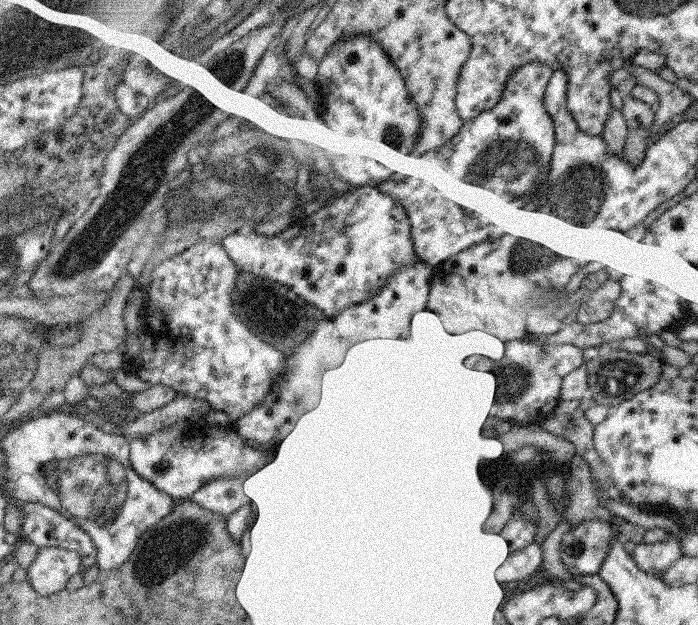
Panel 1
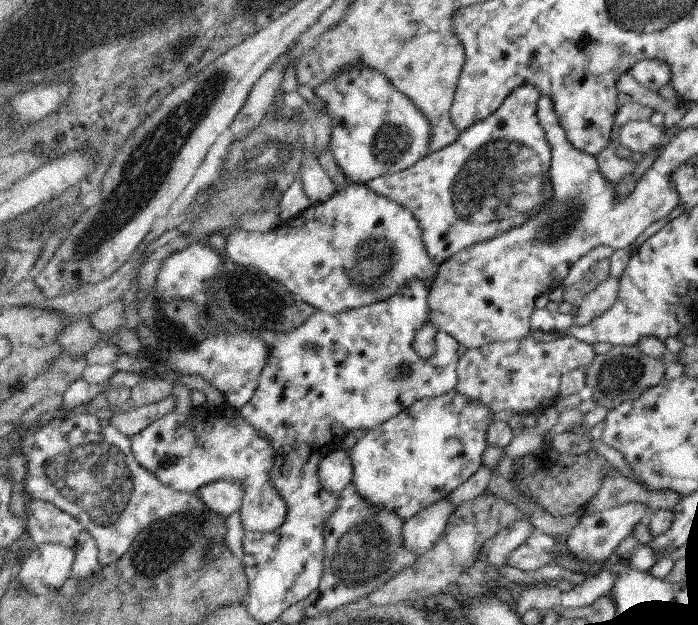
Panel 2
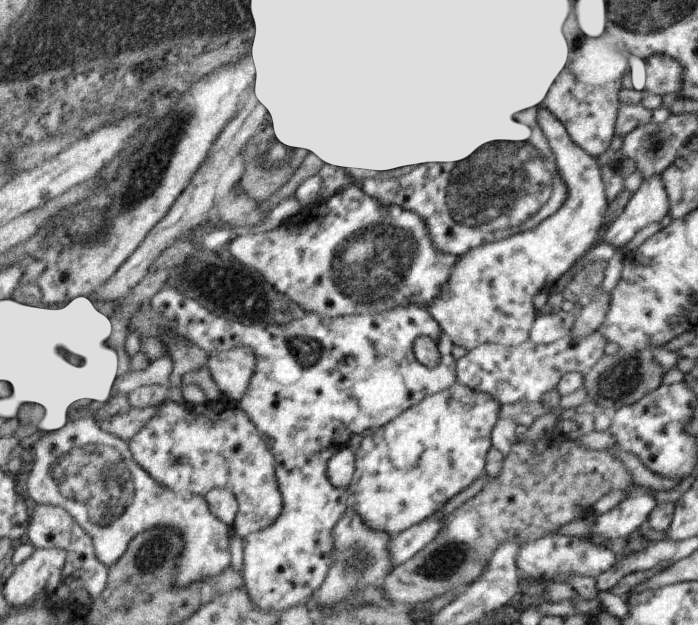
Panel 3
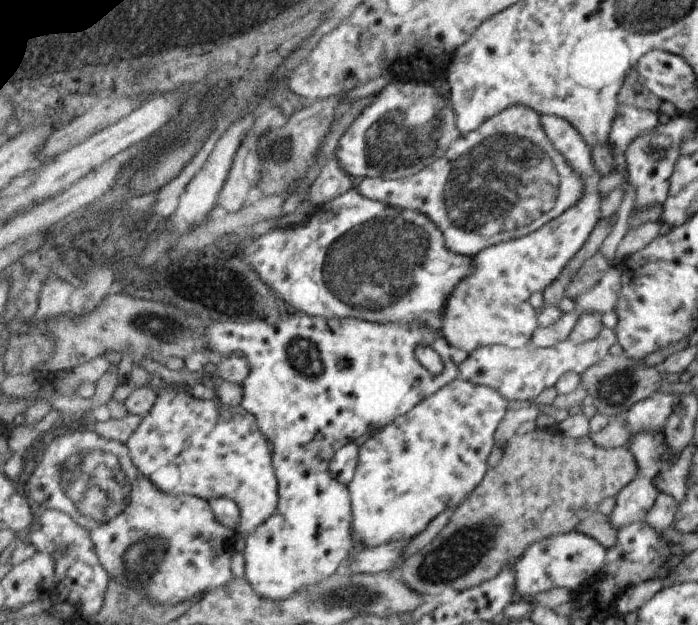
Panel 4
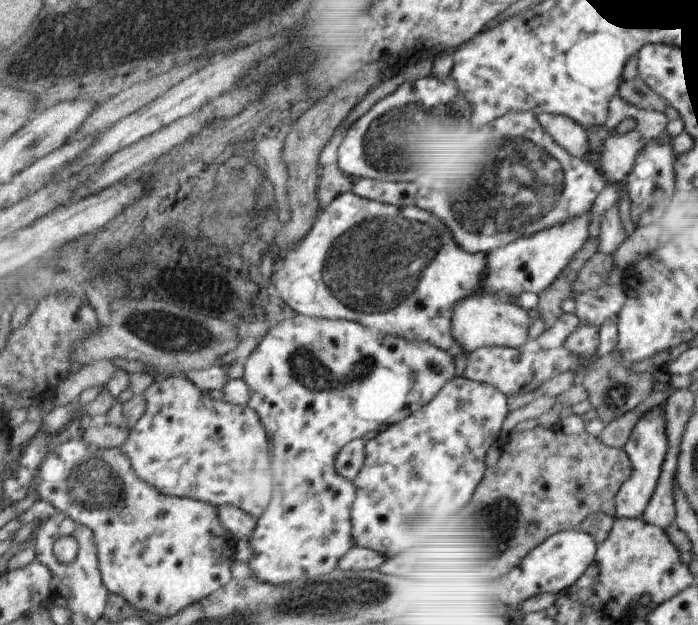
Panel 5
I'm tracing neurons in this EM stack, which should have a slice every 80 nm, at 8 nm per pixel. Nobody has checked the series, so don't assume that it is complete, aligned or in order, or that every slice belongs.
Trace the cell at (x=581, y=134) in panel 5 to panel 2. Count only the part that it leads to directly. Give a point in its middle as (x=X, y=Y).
(x=487, y=294)

